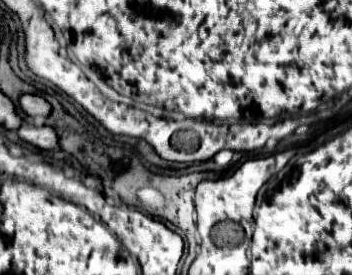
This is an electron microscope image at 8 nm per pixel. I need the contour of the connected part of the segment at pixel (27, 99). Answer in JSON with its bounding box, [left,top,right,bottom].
[18,95,50,115]

